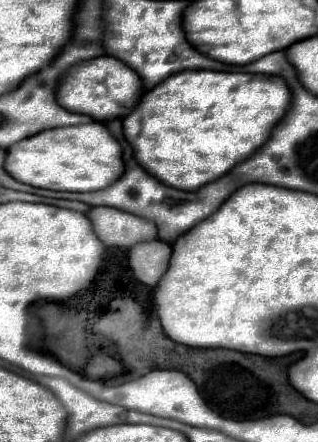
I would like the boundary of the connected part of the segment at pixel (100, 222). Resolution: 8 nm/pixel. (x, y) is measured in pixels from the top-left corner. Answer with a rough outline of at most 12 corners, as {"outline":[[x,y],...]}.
{"outline":[[92,207],[96,237],[108,247],[158,239],[154,223],[112,207]]}

